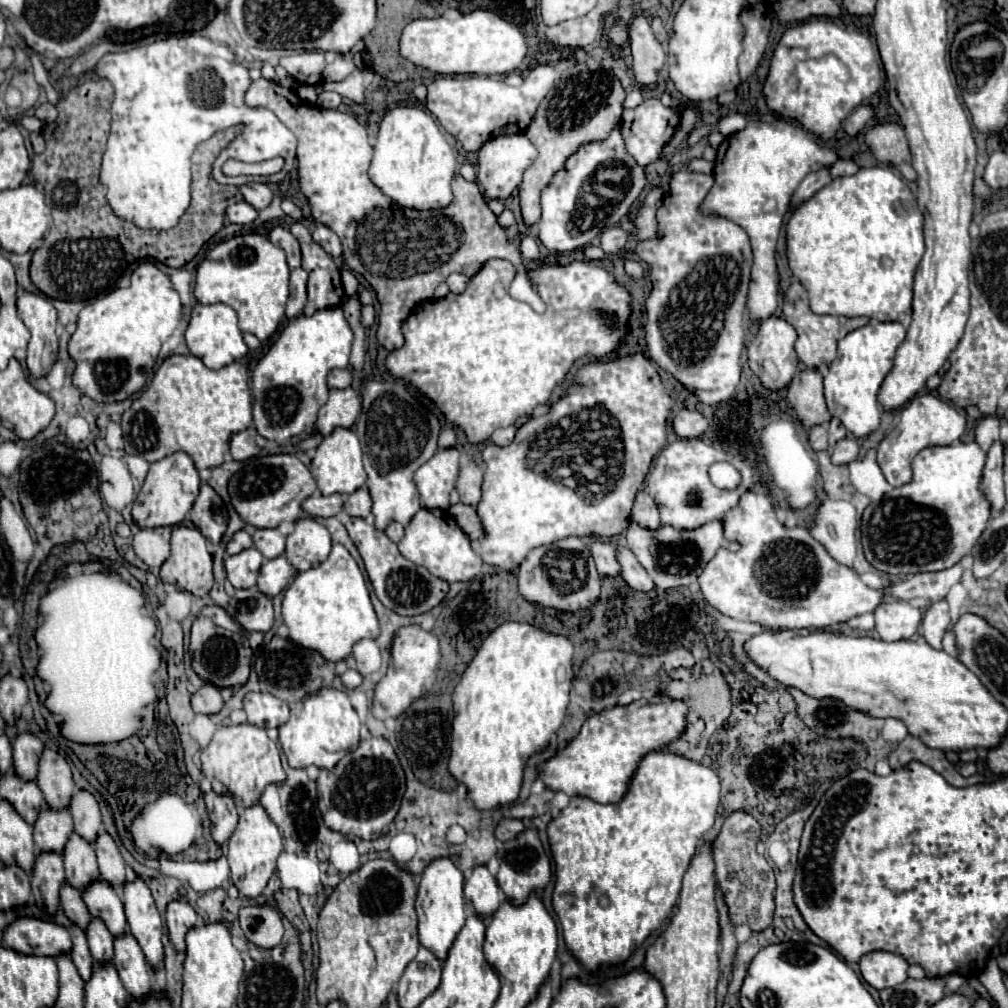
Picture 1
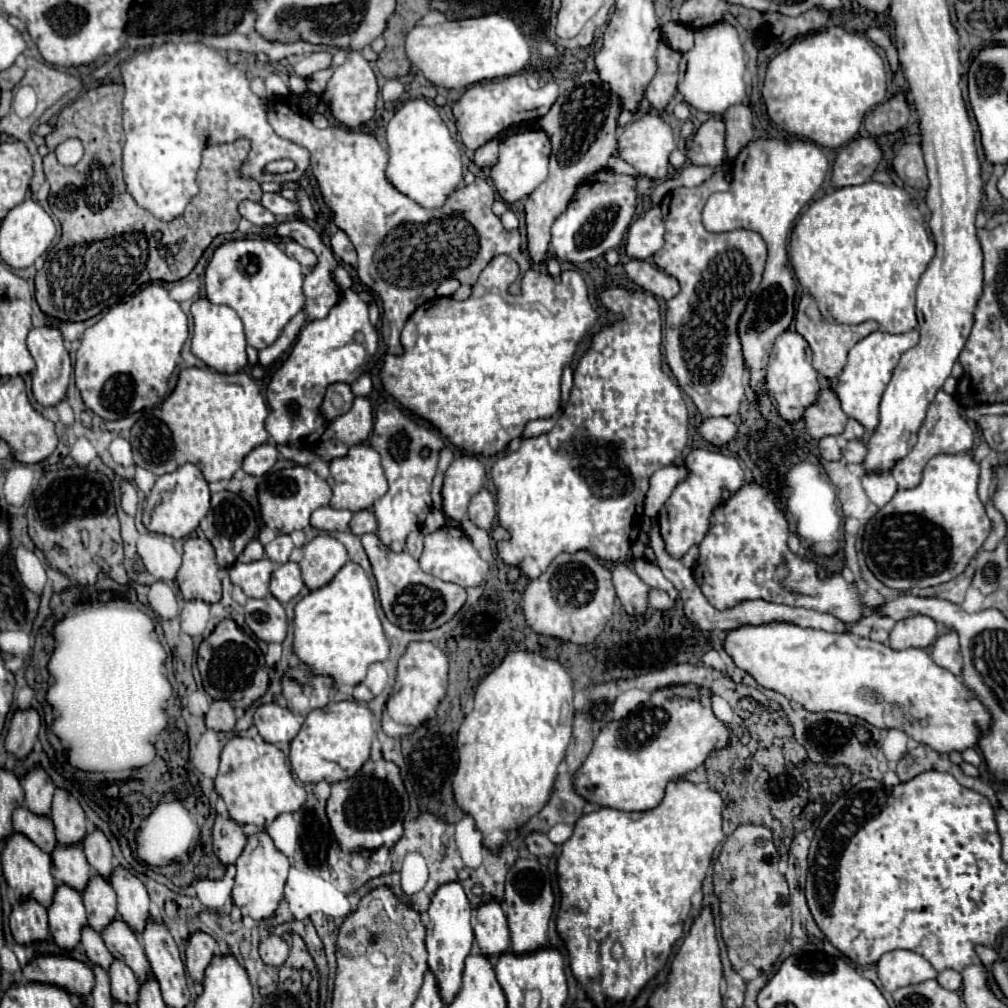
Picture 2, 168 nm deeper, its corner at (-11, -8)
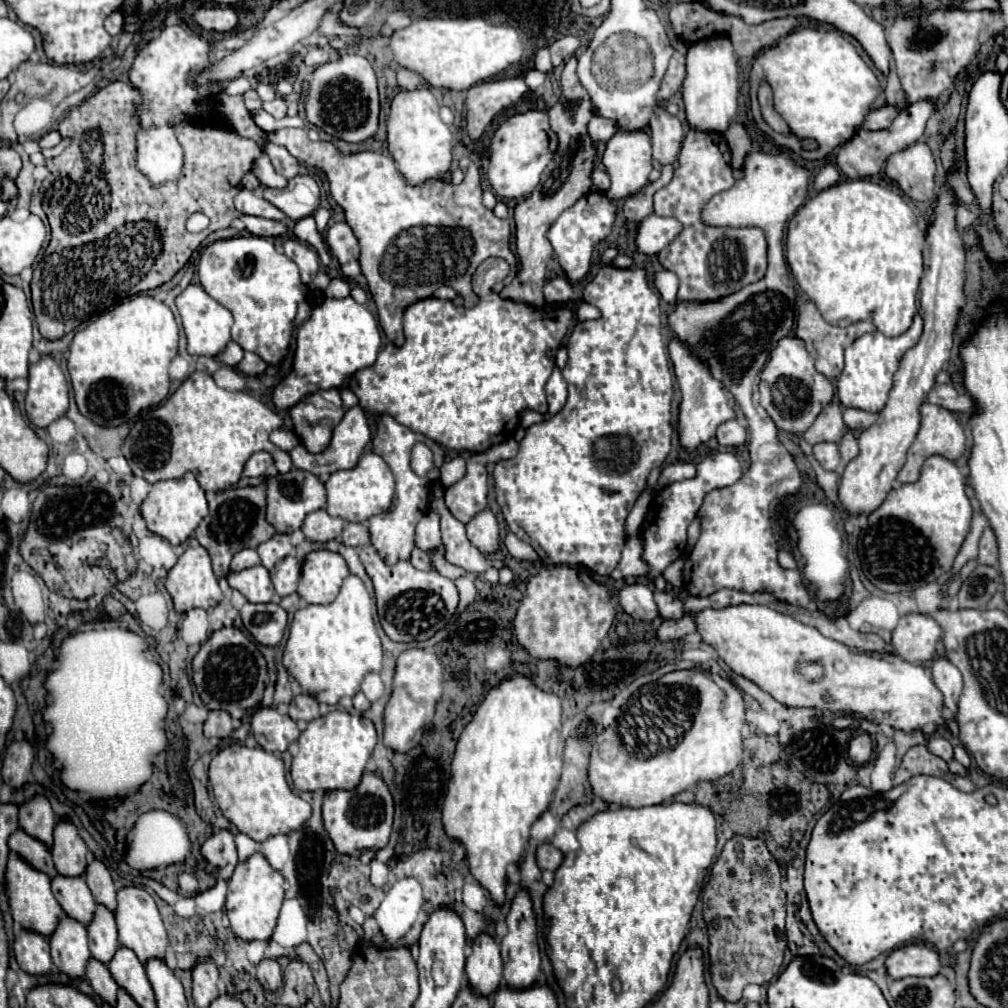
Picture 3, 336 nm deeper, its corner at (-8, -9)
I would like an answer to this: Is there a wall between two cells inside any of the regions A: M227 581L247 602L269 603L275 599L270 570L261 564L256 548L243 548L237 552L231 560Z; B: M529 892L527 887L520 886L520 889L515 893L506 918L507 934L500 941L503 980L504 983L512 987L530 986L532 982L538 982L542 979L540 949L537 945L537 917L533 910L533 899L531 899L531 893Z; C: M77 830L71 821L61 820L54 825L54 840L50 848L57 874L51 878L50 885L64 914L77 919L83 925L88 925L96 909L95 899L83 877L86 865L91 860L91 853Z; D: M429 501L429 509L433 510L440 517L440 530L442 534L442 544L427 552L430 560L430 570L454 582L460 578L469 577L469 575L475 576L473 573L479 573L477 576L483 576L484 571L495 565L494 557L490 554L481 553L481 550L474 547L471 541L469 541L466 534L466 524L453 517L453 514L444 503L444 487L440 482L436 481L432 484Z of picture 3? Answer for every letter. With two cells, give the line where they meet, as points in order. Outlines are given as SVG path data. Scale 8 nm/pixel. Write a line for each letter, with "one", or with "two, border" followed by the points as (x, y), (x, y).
A: two, border (260, 564), (245, 568), (230, 572)
B: one
C: two, border (57, 872), (66, 873), (69, 876), (82, 876)
D: two, border (442, 543), (445, 549), (445, 557), (462, 567), (469, 574)

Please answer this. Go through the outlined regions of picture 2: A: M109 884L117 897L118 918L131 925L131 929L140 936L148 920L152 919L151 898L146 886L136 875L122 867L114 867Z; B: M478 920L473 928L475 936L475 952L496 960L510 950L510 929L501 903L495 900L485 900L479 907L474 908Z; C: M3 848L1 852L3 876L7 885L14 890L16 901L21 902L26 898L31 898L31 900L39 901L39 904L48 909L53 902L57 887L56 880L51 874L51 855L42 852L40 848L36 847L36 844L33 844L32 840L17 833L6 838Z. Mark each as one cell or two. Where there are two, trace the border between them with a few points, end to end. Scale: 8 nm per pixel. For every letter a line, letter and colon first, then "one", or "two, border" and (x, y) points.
A: one
B: one
C: one

